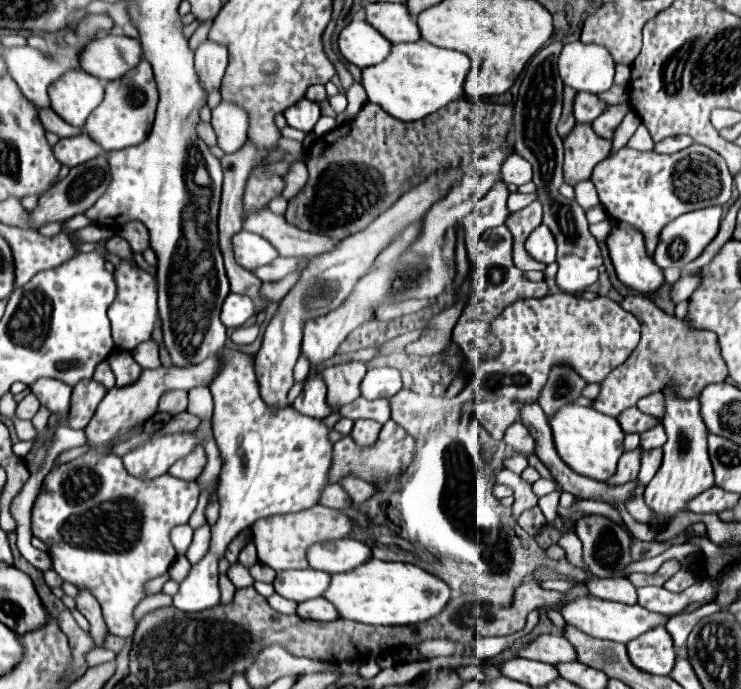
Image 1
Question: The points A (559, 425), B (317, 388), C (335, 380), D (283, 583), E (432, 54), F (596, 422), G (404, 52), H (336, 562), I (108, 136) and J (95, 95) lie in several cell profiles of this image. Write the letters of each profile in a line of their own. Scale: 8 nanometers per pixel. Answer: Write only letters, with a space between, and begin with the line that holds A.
A F
B
C
D
E G
H
I
J

